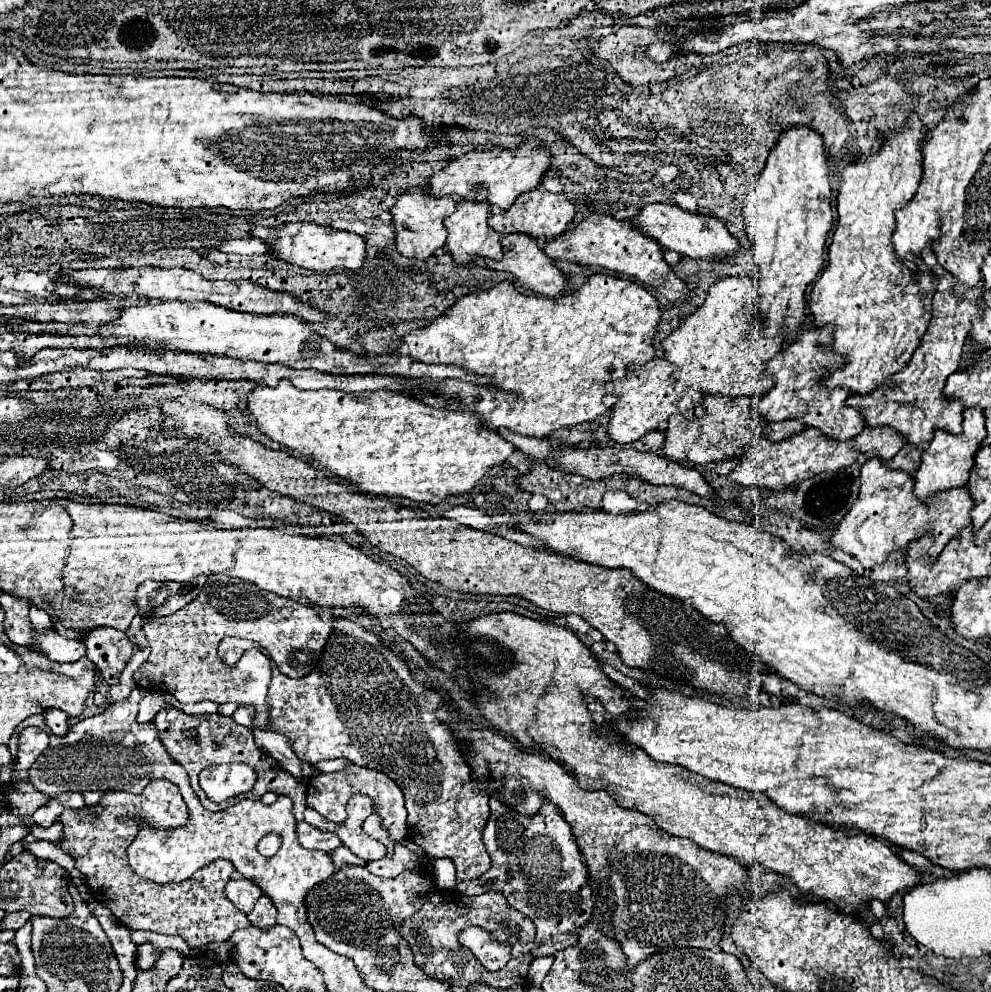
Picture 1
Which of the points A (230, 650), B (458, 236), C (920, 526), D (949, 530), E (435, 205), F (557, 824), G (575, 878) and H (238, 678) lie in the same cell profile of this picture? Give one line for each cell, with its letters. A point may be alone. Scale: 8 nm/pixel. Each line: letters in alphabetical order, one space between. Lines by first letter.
A
B
C D
E
F G
H

